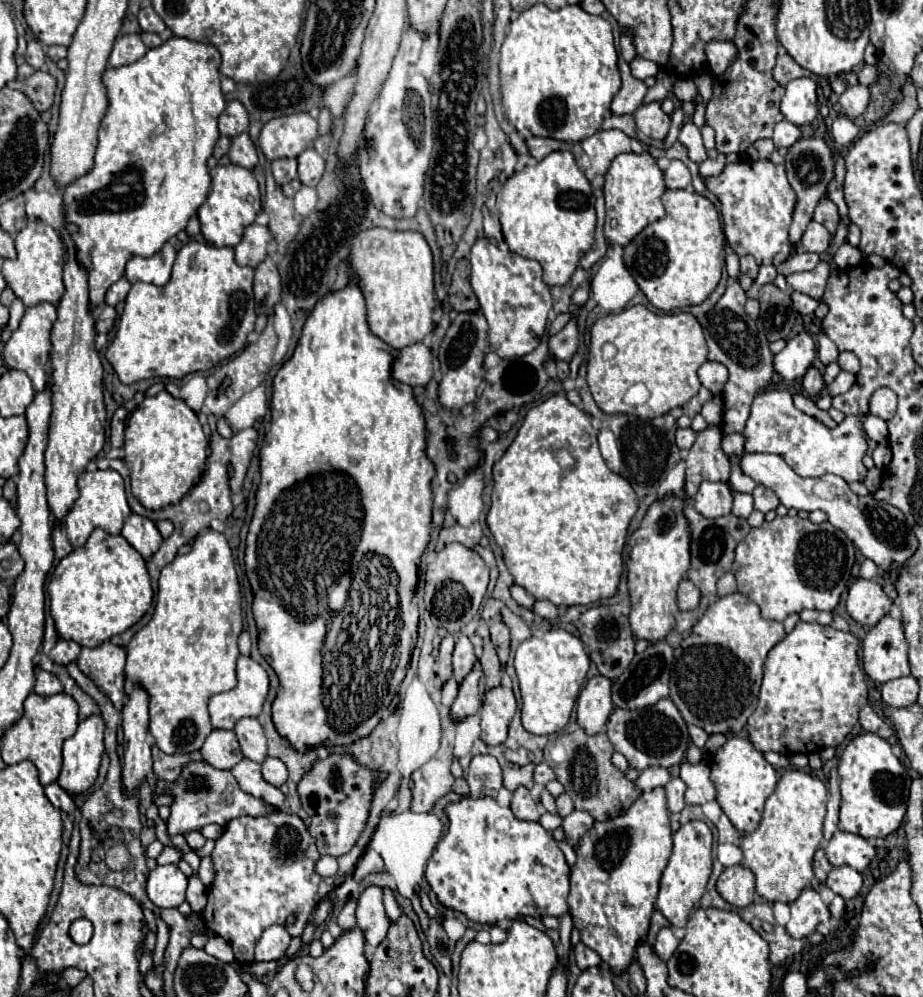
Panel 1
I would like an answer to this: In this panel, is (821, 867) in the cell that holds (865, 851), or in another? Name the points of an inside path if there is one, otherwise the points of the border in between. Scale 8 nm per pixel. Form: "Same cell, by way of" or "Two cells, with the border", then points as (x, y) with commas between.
Two cells, with the border (824, 845), (826, 857), (828, 858), (828, 861), (830, 861), (830, 863), (833, 865), (833, 867)

